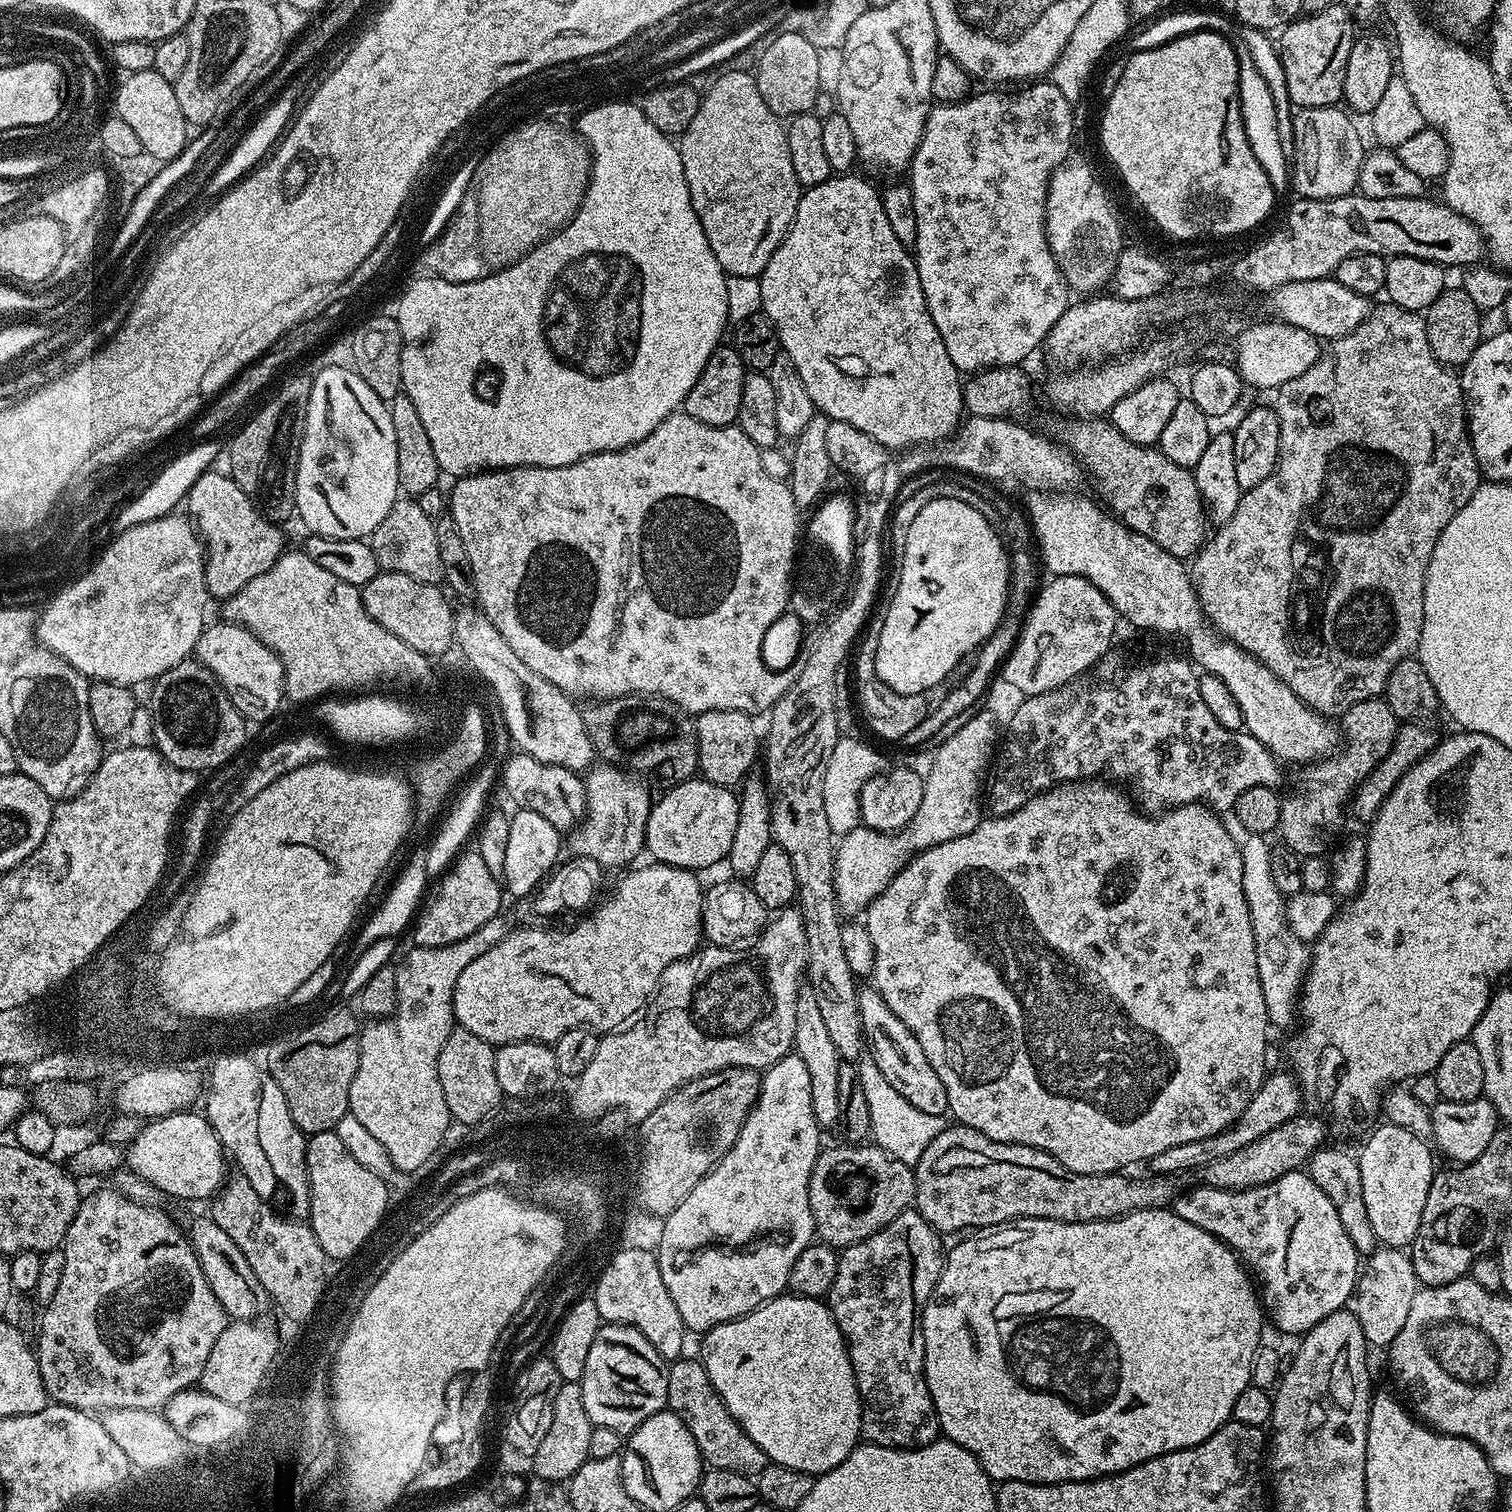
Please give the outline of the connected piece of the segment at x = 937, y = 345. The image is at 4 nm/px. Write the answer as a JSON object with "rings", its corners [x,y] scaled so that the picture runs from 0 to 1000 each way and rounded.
{"rings":[[[553,115],[541,123],[530,126],[524,149],[519,155],[519,159],[515,163],[515,165],[512,165],[507,179],[501,183],[504,189],[503,202],[505,208],[508,209],[513,217],[518,235],[525,239],[526,246],[530,250],[533,261],[536,261],[540,273],[547,275],[548,278],[554,278],[567,282],[588,298],[600,298],[618,294],[626,291],[636,280],[639,272],[636,247],[632,244],[631,239],[628,239],[628,234],[626,234],[626,226],[623,226],[623,221],[620,221],[620,216],[618,216],[618,210],[615,210],[604,167],[598,164],[591,155],[589,146],[586,144],[586,139],[582,133],[582,127],[577,125],[570,117],[566,116]]]}

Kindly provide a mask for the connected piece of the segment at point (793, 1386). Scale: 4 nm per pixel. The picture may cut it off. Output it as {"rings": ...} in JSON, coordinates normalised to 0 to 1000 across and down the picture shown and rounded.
{"rings":[[[515,856],[487,873],[469,878],[464,886],[464,901],[472,919],[510,968],[539,978],[552,972],[569,954],[569,920],[557,880],[544,859]]]}

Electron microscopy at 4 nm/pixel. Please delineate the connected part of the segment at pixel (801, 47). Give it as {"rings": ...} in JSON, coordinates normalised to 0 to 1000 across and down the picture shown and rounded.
{"rings":[[[528,22],[513,22],[509,26],[508,30],[507,30],[507,36],[504,36],[503,41],[501,42],[499,50],[504,65],[507,67],[507,70],[509,70],[509,73],[512,76],[517,78],[523,78],[539,72],[540,65],[542,60],[544,60],[544,56],[542,56],[542,38],[544,38],[543,35],[533,25]]]}

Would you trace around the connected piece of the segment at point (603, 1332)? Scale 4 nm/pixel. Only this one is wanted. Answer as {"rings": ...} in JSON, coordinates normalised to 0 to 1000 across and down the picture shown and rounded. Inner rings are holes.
{"rings":[[[397,875],[396,882],[393,882],[390,896],[388,896],[388,906],[382,914],[385,927],[388,927],[388,935],[390,935],[392,942],[417,948],[427,938],[440,933],[442,904],[442,900],[419,877]]]}

